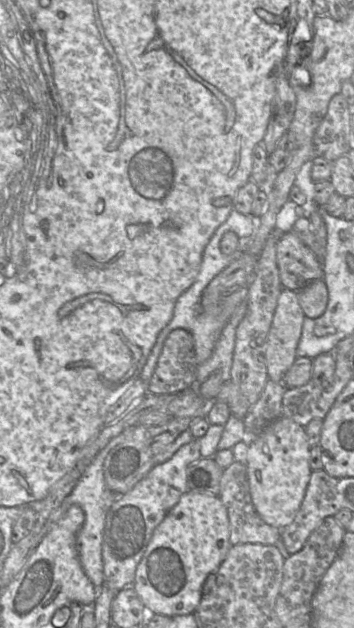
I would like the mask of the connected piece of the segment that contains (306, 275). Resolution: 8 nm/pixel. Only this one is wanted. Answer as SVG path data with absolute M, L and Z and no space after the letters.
M292 230L279 234L276 259L283 288L299 291L308 283L324 277L323 266L319 259Z

